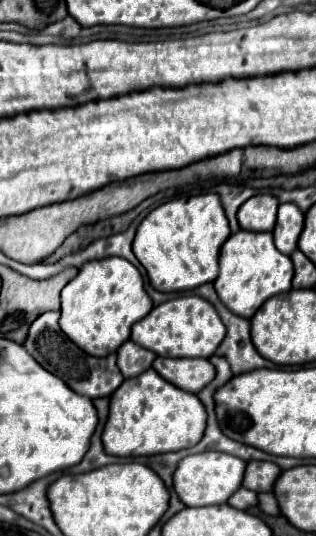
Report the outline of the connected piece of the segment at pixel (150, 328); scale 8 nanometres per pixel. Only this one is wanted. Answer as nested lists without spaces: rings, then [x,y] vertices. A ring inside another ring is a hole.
[[[186,295],[186,297],[176,297],[162,305],[156,305],[148,313],[148,317],[144,317],[132,327],[130,339],[160,357],[208,359],[216,351],[216,347],[222,343],[224,335],[226,335],[226,327],[220,315],[216,315],[216,309],[212,307],[212,303],[208,303],[198,295]]]

